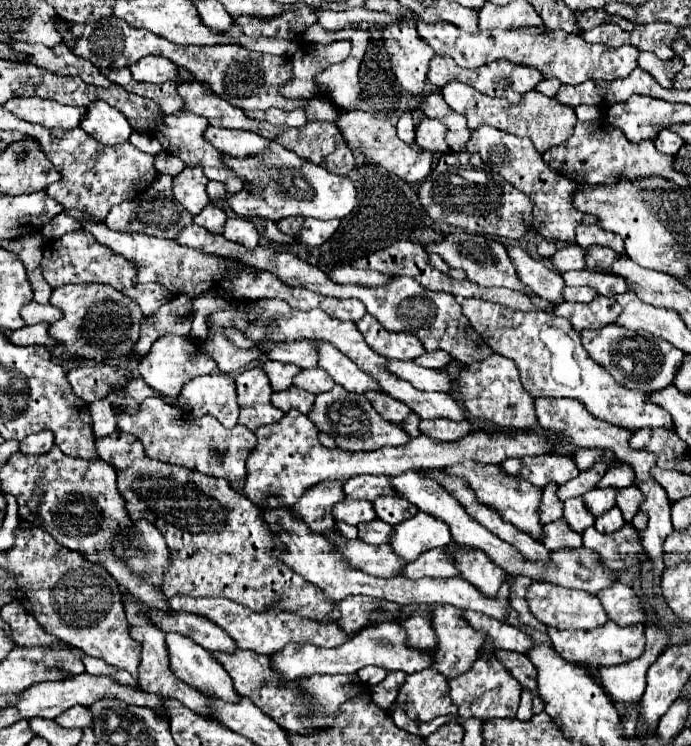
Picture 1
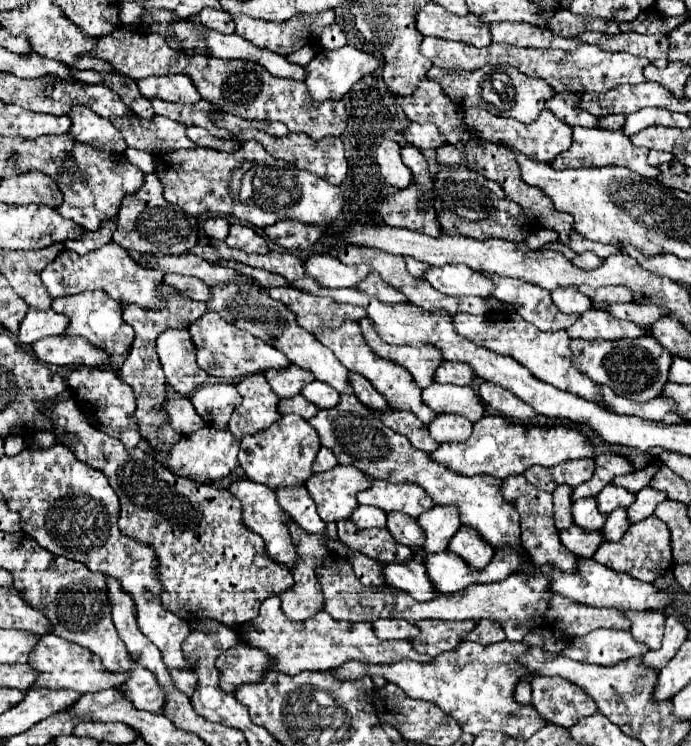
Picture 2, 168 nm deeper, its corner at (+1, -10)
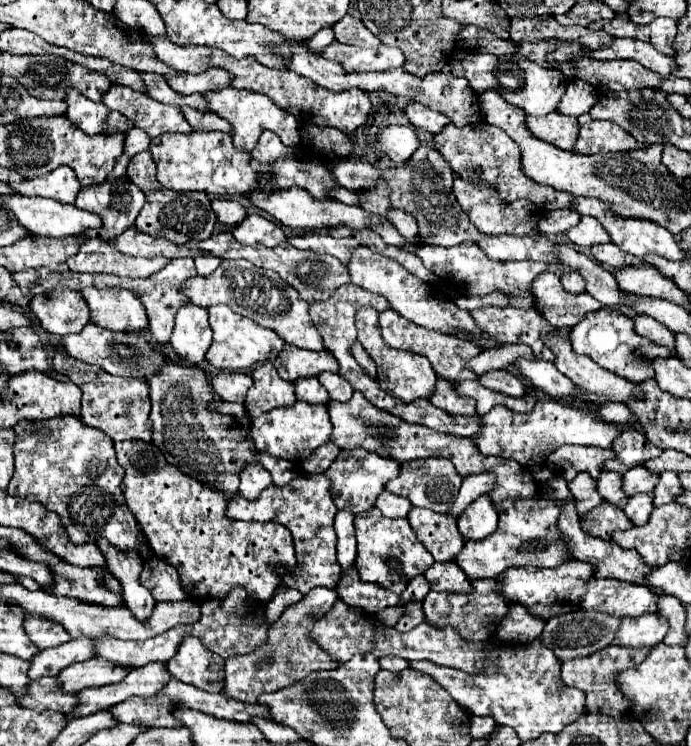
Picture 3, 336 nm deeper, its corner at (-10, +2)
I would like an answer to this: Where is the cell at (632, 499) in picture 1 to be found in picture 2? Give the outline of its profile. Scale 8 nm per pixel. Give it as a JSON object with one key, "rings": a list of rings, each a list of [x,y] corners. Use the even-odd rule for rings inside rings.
{"rings":[[[650,486],[644,488],[644,490],[640,490],[636,494],[636,502],[628,506],[628,518],[630,518],[630,522],[640,522],[640,520],[652,516],[654,510],[656,510],[656,506],[660,502],[664,502],[664,500],[666,500],[666,494],[660,492],[660,490],[654,490]]]}

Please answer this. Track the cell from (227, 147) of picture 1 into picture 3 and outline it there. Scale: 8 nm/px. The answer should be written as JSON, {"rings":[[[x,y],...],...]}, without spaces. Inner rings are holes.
{"rings":[[[181,108],[181,112],[195,130],[205,130],[205,132],[207,130],[219,130],[225,134],[233,134],[231,126],[213,112],[201,112],[201,110],[193,110],[193,108]]]}

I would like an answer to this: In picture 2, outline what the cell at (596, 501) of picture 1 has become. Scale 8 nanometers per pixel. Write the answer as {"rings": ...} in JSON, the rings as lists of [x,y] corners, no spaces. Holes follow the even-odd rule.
{"rings":[[[608,484],[598,496],[598,508],[602,514],[610,514],[616,508],[628,508],[628,504],[632,504],[636,500],[636,494],[628,492],[626,488],[620,488],[616,484]]]}

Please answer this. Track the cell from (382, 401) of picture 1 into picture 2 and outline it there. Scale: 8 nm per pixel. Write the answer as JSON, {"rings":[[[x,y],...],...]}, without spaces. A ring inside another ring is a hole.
{"rings":[[[350,372],[350,376],[352,376],[354,394],[358,396],[358,400],[360,400],[362,404],[366,404],[370,410],[384,410],[384,412],[388,410],[386,400],[374,390],[374,386],[372,386],[364,376],[354,374],[354,372]]]}

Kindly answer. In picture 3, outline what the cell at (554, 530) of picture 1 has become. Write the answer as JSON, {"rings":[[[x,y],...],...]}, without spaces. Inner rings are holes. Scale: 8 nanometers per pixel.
{"rings":[[[607,502],[601,506],[595,506],[591,512],[581,516],[581,528],[587,534],[599,536],[603,540],[611,540],[611,534],[615,530],[629,530],[631,526],[633,524],[631,524],[631,520],[627,520],[623,510],[615,508],[613,504],[607,504]]]}

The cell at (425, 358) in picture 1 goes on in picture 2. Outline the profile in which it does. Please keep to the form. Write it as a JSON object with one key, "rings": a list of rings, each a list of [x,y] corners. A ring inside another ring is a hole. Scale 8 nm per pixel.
{"rings":[[[444,362],[436,370],[436,382],[442,382],[442,384],[468,386],[474,378],[476,374],[472,372],[472,368],[468,368],[468,364],[462,364],[462,362]]]}

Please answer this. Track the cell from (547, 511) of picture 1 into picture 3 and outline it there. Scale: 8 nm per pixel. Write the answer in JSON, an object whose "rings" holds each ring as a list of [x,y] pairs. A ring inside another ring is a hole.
{"rings":[[[581,472],[577,474],[571,482],[569,482],[569,490],[575,498],[575,504],[577,504],[577,514],[583,516],[587,514],[591,508],[603,504],[603,498],[595,492],[595,480],[587,474],[587,472]]]}

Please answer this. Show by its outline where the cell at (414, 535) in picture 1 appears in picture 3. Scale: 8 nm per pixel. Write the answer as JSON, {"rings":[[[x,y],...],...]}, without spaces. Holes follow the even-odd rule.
{"rings":[[[479,474],[479,476],[469,476],[467,480],[463,480],[461,490],[455,502],[451,504],[451,510],[447,512],[447,516],[459,518],[467,506],[471,506],[481,494],[487,494],[487,488],[491,488],[491,476]]]}

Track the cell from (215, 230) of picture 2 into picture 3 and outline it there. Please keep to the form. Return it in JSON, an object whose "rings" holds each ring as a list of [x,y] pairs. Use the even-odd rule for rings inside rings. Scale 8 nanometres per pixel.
{"rings":[[[213,200],[213,212],[217,220],[227,226],[237,226],[247,216],[245,208],[235,200]]]}

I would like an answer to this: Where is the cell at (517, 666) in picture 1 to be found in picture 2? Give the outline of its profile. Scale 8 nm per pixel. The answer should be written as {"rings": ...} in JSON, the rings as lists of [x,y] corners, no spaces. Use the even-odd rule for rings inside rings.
{"rings":[[[562,676],[532,678],[532,706],[536,706],[542,718],[562,728],[572,728],[582,716],[598,712],[596,702]]]}

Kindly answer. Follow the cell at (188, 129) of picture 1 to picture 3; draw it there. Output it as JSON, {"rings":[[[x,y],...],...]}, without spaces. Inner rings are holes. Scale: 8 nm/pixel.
{"rings":[[[111,86],[107,96],[103,96],[103,104],[111,110],[125,114],[133,124],[145,130],[151,138],[161,136],[165,132],[191,132],[193,126],[185,120],[179,108],[161,104],[147,94],[135,92],[127,86]]]}

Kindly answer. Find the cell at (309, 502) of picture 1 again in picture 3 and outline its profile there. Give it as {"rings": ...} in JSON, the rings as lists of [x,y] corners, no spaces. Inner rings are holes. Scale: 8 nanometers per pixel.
{"rings":[[[341,450],[337,460],[325,470],[325,476],[331,480],[331,496],[337,510],[347,510],[353,514],[373,508],[377,496],[383,492],[383,484],[393,480],[399,474],[399,462],[391,462],[375,452],[363,450]]]}

